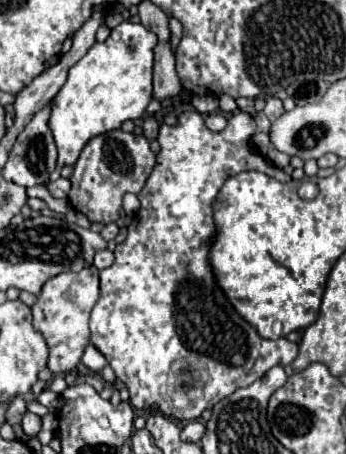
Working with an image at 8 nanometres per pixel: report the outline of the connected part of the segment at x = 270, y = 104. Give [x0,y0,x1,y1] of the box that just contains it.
[265,97,285,121]

